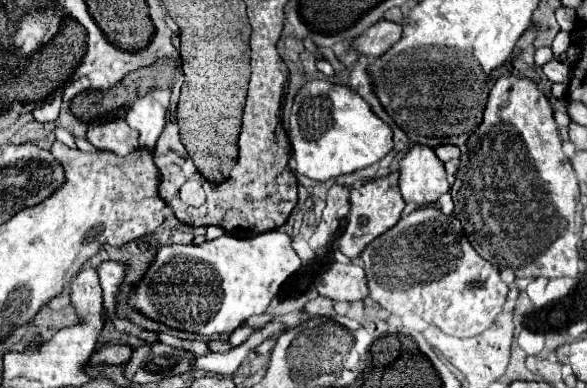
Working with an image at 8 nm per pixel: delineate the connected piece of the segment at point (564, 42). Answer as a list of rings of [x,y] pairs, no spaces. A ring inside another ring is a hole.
[[[560,31],[556,35],[551,46],[554,54],[554,59],[560,61],[560,56],[567,51],[570,45],[571,45],[570,34],[564,31]]]

